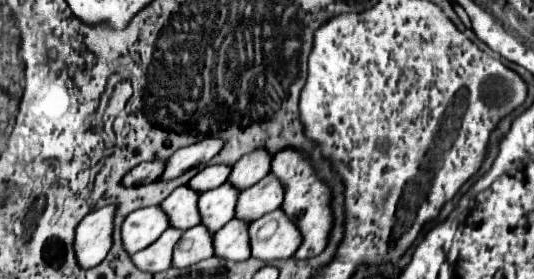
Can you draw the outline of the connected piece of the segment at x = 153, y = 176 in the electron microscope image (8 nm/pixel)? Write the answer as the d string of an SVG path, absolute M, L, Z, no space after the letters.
M153 160L153 162L143 162L139 166L135 166L125 178L123 184L125 186L133 186L133 184L149 184L153 180L157 180L163 174L165 162L161 160Z

